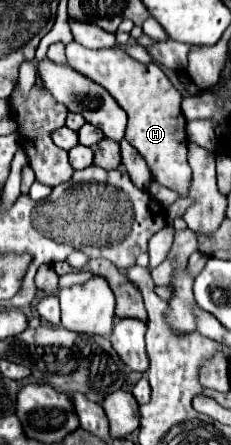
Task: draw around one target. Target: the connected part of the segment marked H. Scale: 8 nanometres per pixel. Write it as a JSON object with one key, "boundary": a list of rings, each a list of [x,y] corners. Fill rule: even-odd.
{"boundary":[[[76,41],[66,45],[66,59],[74,71],[102,85],[116,99],[116,103],[128,113],[126,141],[132,147],[136,147],[136,151],[144,157],[156,181],[176,191],[180,197],[186,197],[192,181],[192,169],[186,161],[186,135],[184,131],[178,131],[178,119],[182,113],[180,111],[182,95],[170,83],[164,71],[156,63],[144,65],[132,59],[122,51],[122,47],[88,49]]]}

